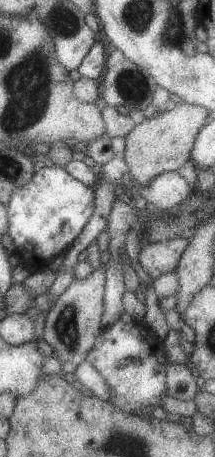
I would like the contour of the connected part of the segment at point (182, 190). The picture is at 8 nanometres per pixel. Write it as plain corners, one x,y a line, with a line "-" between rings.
166,171
155,176
137,191
146,203
150,202
155,206
156,211
163,211
182,202
192,189
176,171

